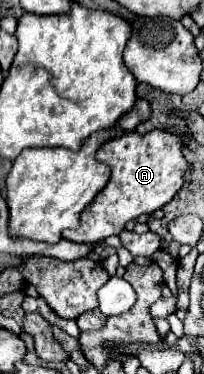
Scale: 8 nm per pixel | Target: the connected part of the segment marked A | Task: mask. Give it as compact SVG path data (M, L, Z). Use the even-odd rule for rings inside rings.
M130 131L122 137L116 137L96 153L98 161L106 163L112 171L108 185L96 195L96 199L86 207L86 213L80 215L80 227L76 231L66 231L64 239L76 243L100 243L110 235L124 231L130 219L148 215L164 207L182 187L184 173L188 169L186 159L182 157L180 137L168 131L150 131L138 135Z

